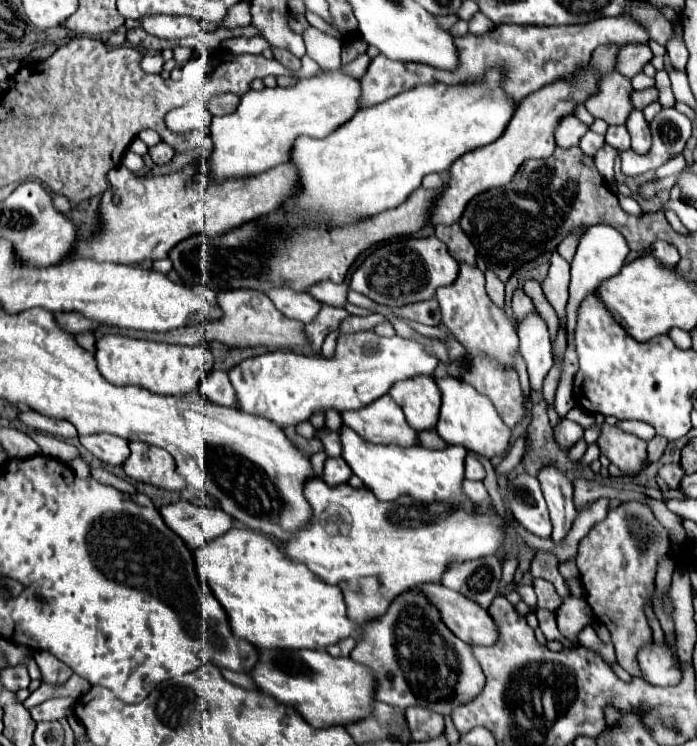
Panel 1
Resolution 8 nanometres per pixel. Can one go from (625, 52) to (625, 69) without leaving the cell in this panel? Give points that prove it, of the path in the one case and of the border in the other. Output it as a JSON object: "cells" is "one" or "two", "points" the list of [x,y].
{"cells":"one","points":[[625,61]]}

